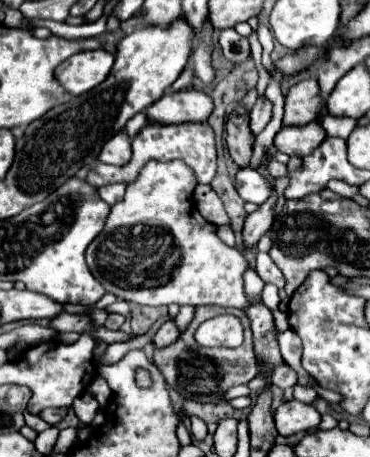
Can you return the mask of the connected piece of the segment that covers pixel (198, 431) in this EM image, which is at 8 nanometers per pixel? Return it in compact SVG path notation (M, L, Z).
M191 416L190 422L192 435L198 440L203 440L208 434L205 422L196 416Z

